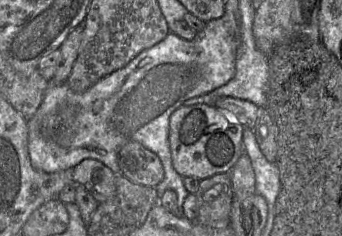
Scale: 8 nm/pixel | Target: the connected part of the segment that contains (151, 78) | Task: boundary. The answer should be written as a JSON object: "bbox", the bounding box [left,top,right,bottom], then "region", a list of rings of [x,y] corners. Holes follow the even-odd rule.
{"bbox":[28,18,238,175],"region":[[[222,18],[211,20],[206,23],[205,28],[197,32],[197,36],[193,40],[186,40],[177,36],[173,33],[169,33],[161,42],[154,45],[153,47],[146,49],[139,53],[134,59],[132,59],[125,67],[118,69],[111,74],[105,76],[104,78],[100,79],[97,83],[95,83],[92,87],[90,87],[85,92],[75,92],[73,91],[66,83],[56,83],[55,81],[49,82],[49,86],[45,91],[43,101],[34,114],[34,116],[28,119],[28,151],[30,160],[34,168],[39,171],[43,171],[46,173],[55,173],[58,171],[64,171],[67,169],[71,169],[78,165],[85,159],[95,159],[100,161],[109,169],[111,169],[116,175],[119,174],[119,165],[118,165],[118,153],[120,149],[130,141],[136,141],[141,143],[145,148],[152,150],[153,152],[158,153],[158,156],[161,161],[168,163],[173,167],[172,164],[172,157],[171,151],[169,146],[168,140],[168,132],[169,132],[169,121],[171,114],[179,107],[184,106],[183,103],[190,98],[206,94],[218,87],[221,87],[228,83],[235,75],[236,72],[236,54],[238,50],[238,38],[235,38],[231,32],[229,31],[229,21],[226,21]],[[71,104],[75,105],[77,108],[77,114],[75,117],[74,122],[71,125],[71,128],[66,133],[59,134],[57,137],[51,137],[45,135],[41,131],[41,123],[44,116],[48,114],[52,114],[56,112],[61,105]]]}

